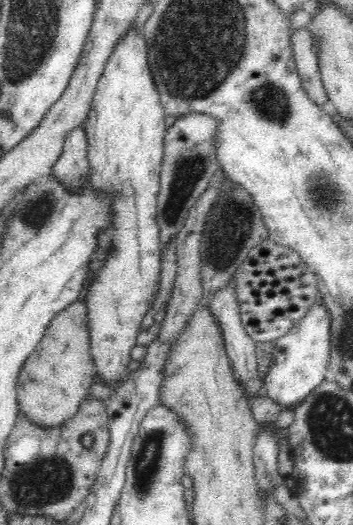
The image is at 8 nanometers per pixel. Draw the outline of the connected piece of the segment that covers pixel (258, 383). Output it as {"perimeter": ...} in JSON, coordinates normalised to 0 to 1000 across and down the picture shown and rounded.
{"perimeter":[[[660,526],[640,537],[640,545],[623,549],[595,571],[584,585],[595,589],[601,604],[612,608],[612,617],[623,623],[635,667],[657,693],[660,710],[691,730],[691,737],[708,745],[708,752],[745,749],[745,724],[734,724],[728,712],[728,684],[722,676],[722,650],[703,640],[691,619],[683,615],[674,570],[669,568],[666,541]]]}

